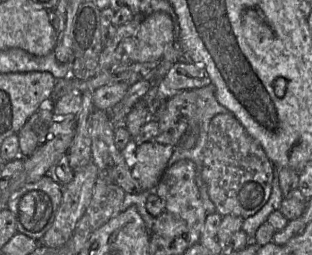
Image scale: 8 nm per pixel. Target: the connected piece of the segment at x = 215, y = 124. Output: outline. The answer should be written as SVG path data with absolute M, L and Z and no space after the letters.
M219 113L211 119L203 150L202 178L218 214L243 219L256 214L270 198L273 168L261 145L232 113Z

